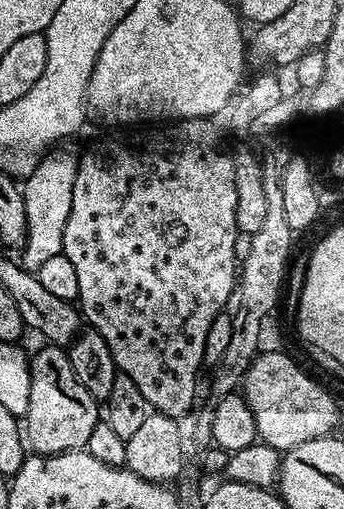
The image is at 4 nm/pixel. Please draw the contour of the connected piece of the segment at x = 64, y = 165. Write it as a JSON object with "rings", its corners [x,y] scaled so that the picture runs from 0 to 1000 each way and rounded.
{"rings":[[[186,287],[151,293],[67,360],[81,464],[67,475],[52,517],[81,534],[105,536],[142,507],[172,503],[186,493],[192,428],[203,428],[203,405],[215,397],[215,354],[233,324],[230,308],[227,299],[192,295]]]}

